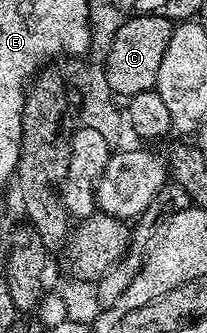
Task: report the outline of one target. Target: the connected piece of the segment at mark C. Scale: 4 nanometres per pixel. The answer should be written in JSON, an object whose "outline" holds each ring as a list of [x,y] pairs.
{"outline":[[[139,16],[126,18],[106,49],[106,73],[104,79],[115,97],[129,98],[141,92],[151,91],[160,72],[160,58],[168,50],[168,38],[174,33],[174,24],[163,16]]]}

